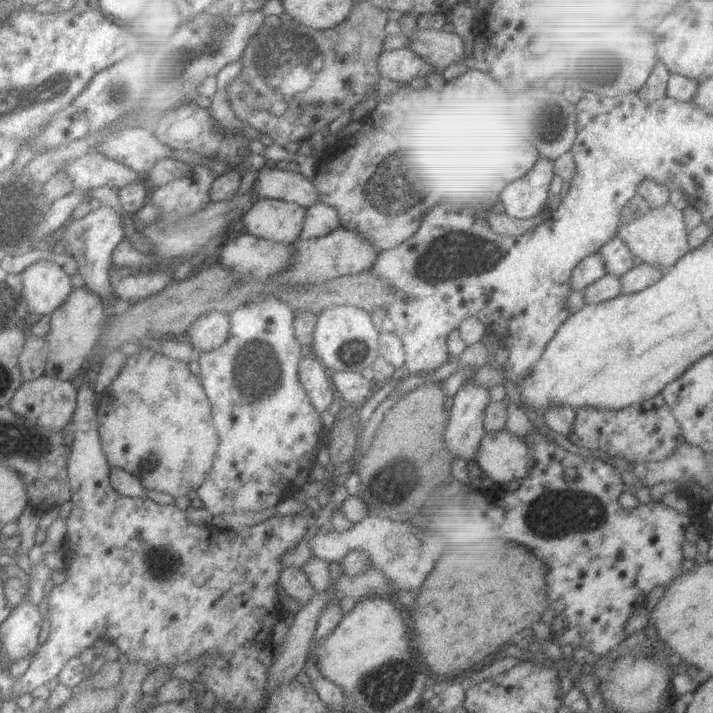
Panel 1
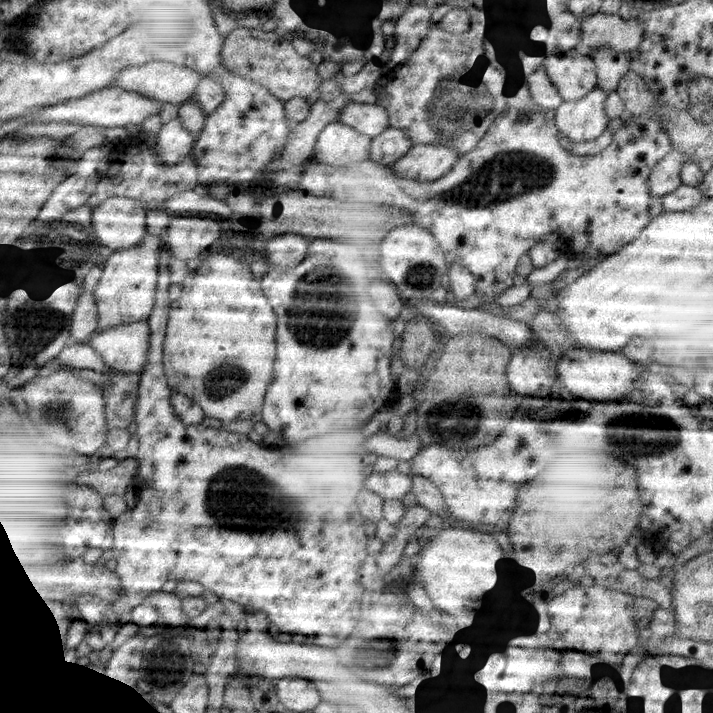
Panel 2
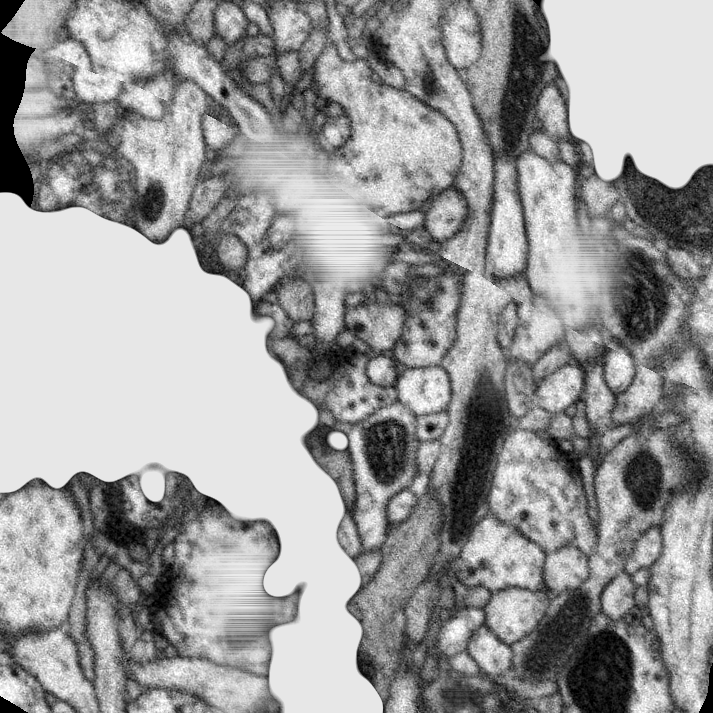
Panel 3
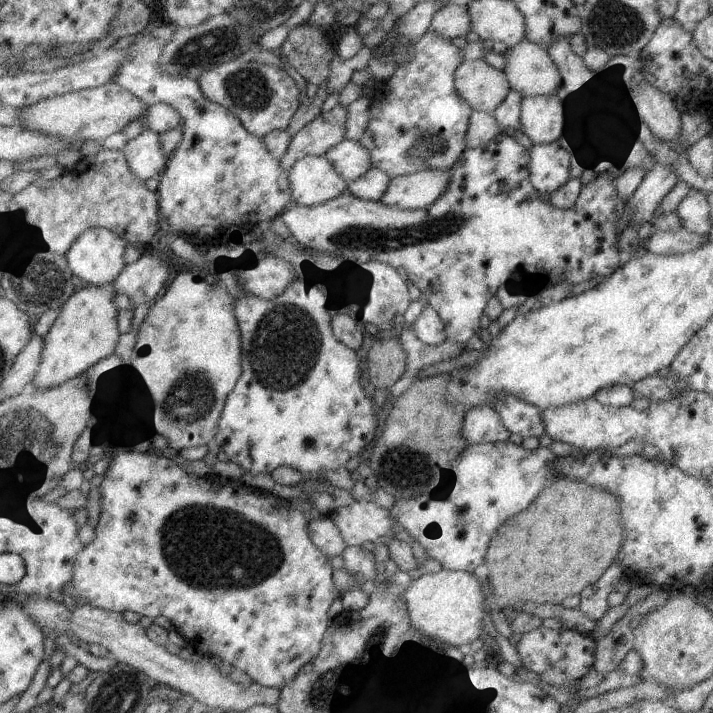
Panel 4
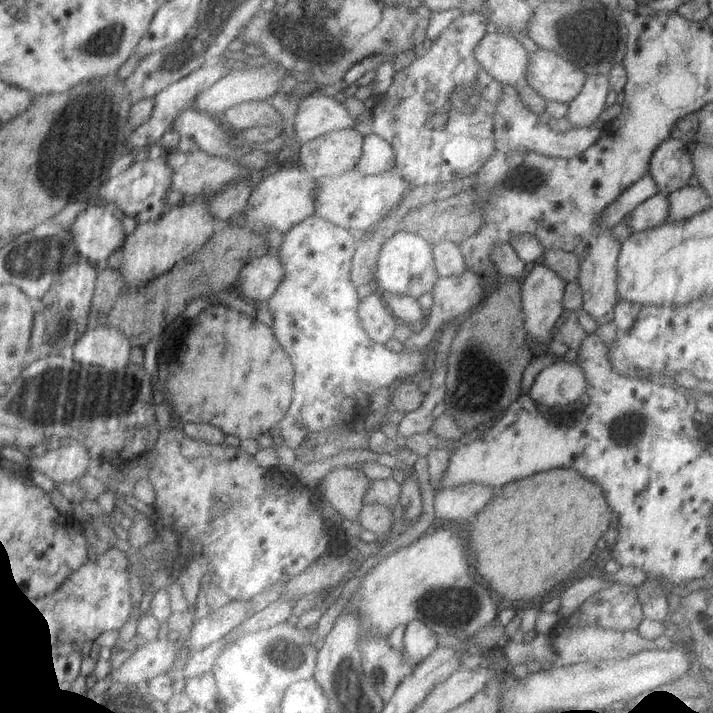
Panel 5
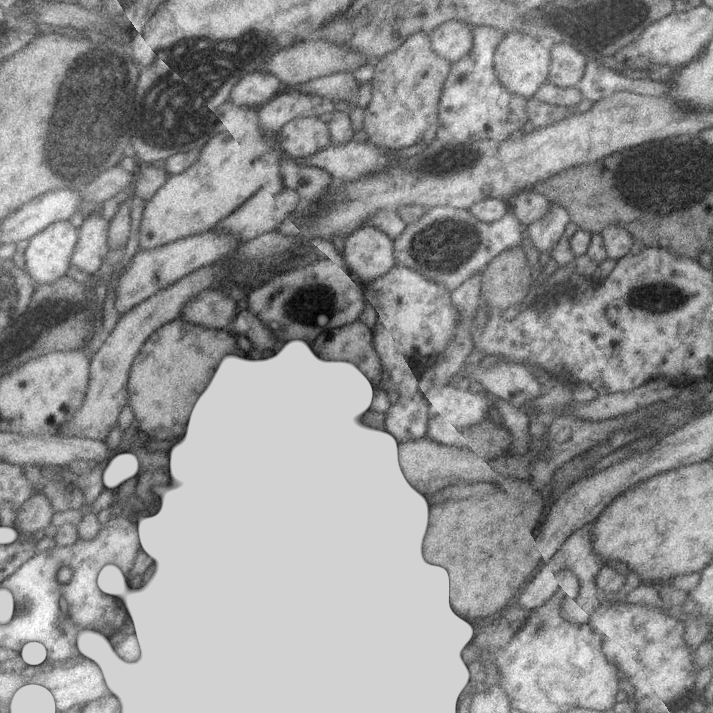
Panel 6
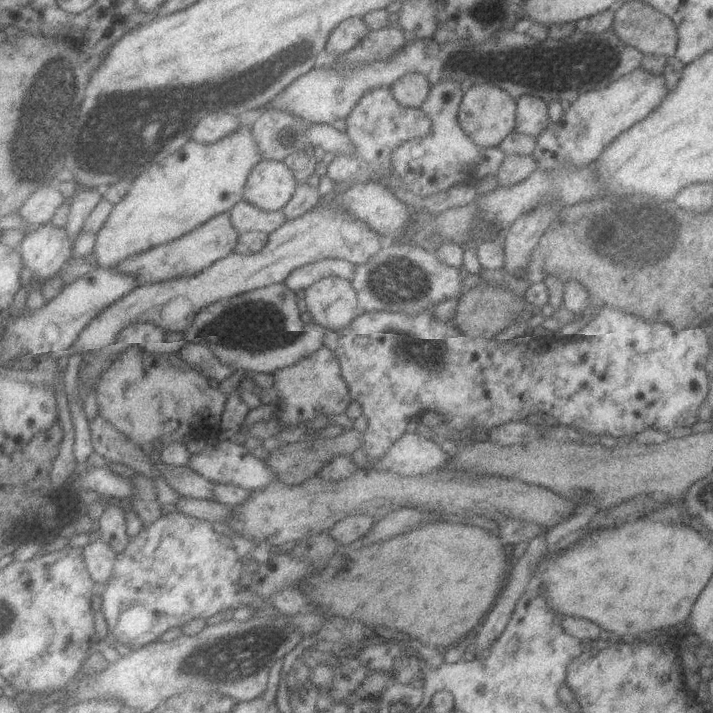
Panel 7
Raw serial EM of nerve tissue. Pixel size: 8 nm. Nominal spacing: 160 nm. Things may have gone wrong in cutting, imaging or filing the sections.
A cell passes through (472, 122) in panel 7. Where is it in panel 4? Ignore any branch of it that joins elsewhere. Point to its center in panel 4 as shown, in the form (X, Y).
(541, 120)

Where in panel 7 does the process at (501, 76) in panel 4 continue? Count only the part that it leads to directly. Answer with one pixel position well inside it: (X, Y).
(410, 90)

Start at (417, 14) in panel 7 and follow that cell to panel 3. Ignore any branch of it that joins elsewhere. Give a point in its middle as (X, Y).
(618, 598)

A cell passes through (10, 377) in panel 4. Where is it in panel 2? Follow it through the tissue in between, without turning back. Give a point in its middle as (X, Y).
(84, 322)

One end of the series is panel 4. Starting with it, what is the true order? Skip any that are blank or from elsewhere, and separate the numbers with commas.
4, 2, 1, 5, 3, 6, 7

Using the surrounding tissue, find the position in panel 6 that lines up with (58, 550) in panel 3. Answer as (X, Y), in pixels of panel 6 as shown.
(696, 492)

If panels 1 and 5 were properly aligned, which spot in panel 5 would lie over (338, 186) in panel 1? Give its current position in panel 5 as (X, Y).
(397, 116)

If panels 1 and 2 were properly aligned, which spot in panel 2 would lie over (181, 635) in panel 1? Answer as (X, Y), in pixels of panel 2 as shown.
(255, 566)

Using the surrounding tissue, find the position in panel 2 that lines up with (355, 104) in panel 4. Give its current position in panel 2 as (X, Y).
(388, 67)

